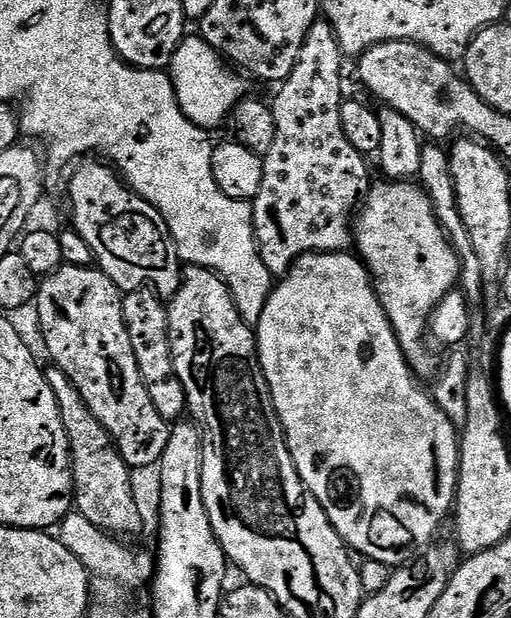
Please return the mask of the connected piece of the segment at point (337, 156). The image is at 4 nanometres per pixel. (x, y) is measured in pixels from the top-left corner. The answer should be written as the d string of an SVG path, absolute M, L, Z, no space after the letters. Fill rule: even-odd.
M318 18L310 26L310 30L306 34L306 42L302 42L302 54L298 54L298 62L294 66L294 70L279 85L280 88L276 92L276 97L270 100L270 107L274 114L274 126L276 127L276 137L274 138L274 146L270 146L270 150L264 155L264 181L262 182L262 190L258 190L255 200L251 201L252 205L252 225L256 231L256 243L260 246L260 257L266 266L266 270L270 270L270 274L274 278L285 276L292 268L292 264L298 258L302 258L311 252L347 252L354 244L354 217L357 215L358 209L365 203L366 197L370 191L370 183L368 184L368 164L365 153L354 150L354 146L350 146L350 138L346 138L346 134L342 130L342 114L340 113L340 105L346 99L344 88L340 85L340 71L344 68L346 57L342 49L338 46L338 38L334 34L334 30L328 25L327 19Z

